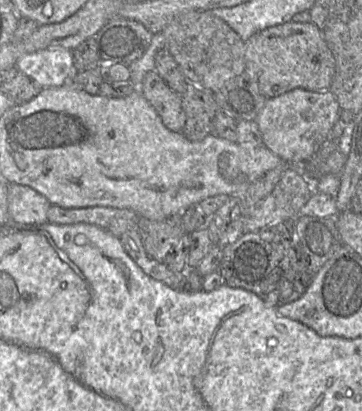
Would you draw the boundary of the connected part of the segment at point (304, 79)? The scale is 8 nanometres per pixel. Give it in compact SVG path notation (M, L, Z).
M286 22L252 35L245 42L245 72L267 99L301 88L329 90L335 74L334 57L318 27L311 22Z

